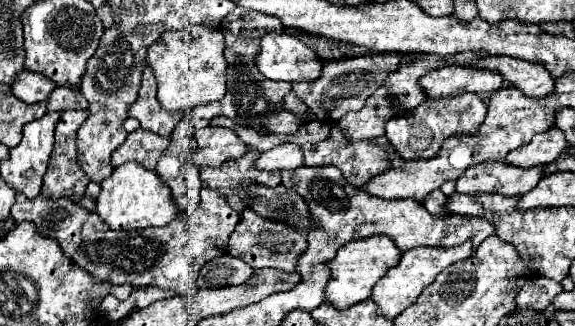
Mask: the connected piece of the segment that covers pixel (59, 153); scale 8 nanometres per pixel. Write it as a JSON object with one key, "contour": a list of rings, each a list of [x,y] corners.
{"contour":[[[67,110],[63,112],[55,128],[55,148],[49,160],[47,174],[43,178],[43,194],[53,198],[81,198],[89,184],[89,176],[83,174],[77,162],[77,144],[75,136],[85,118],[87,110]]]}

